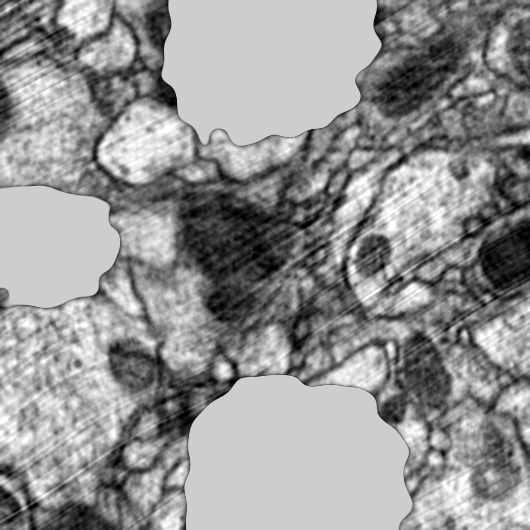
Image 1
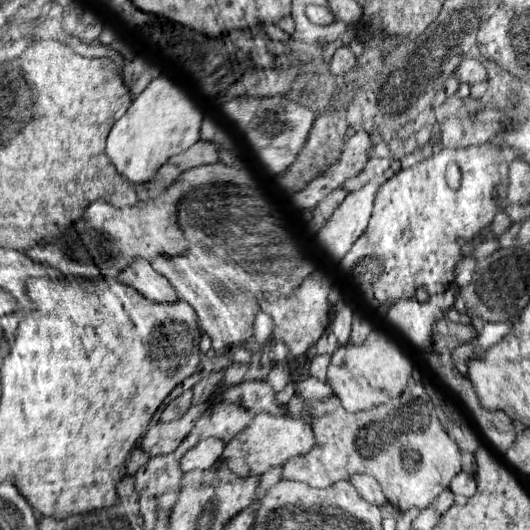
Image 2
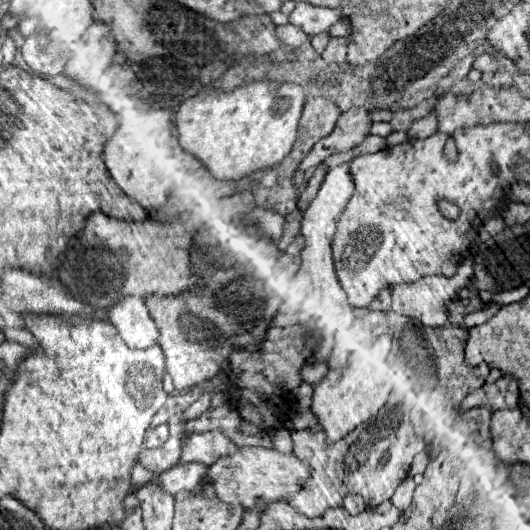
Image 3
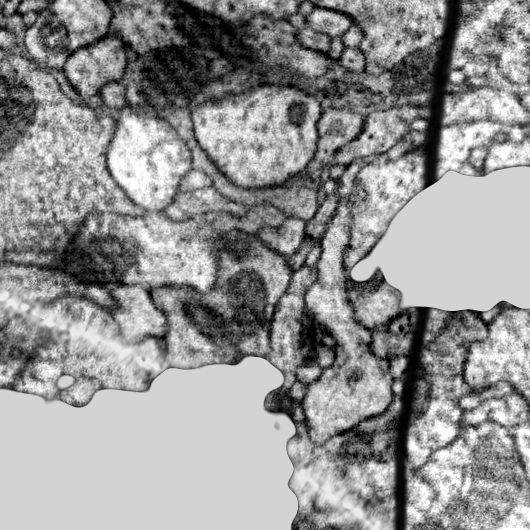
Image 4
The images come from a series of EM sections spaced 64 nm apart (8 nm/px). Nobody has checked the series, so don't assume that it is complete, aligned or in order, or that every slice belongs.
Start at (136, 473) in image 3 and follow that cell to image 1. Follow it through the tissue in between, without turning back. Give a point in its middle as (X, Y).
(114, 475)

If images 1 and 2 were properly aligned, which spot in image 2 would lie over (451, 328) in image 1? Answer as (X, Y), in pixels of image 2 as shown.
(446, 359)

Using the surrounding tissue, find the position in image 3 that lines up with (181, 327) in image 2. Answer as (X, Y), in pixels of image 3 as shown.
(149, 364)

